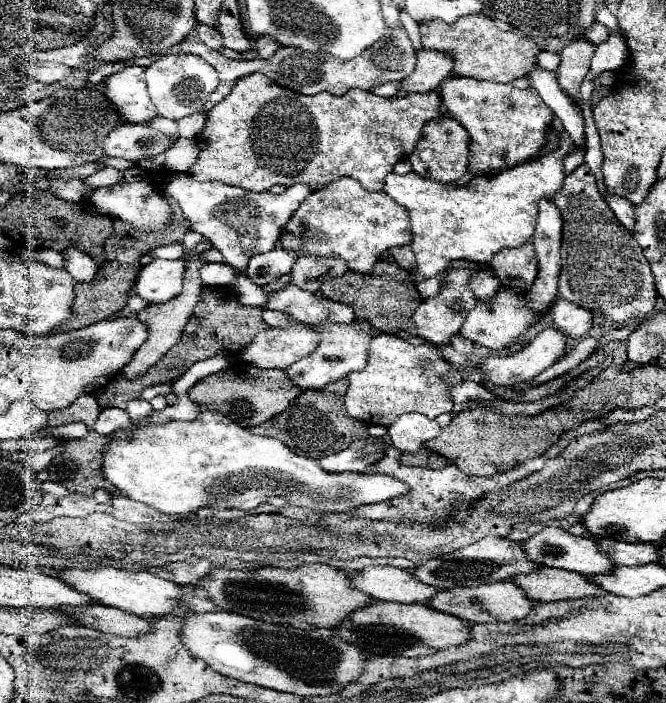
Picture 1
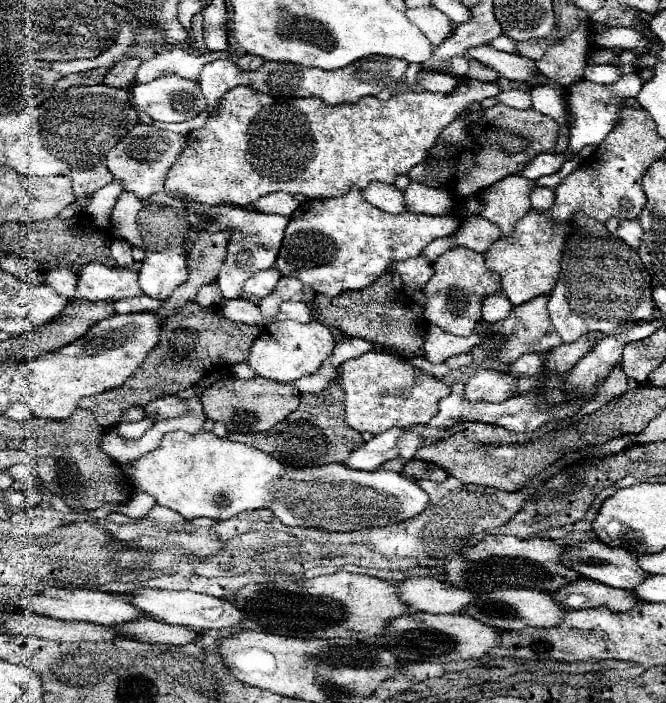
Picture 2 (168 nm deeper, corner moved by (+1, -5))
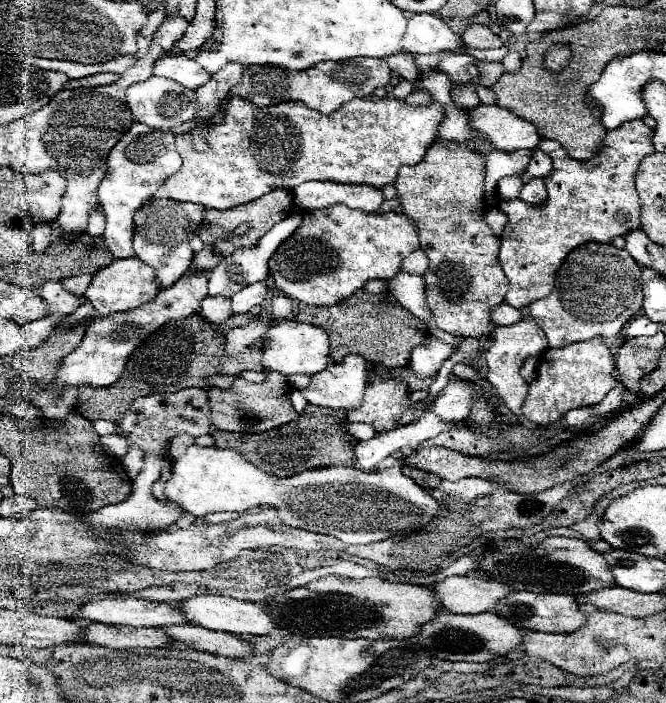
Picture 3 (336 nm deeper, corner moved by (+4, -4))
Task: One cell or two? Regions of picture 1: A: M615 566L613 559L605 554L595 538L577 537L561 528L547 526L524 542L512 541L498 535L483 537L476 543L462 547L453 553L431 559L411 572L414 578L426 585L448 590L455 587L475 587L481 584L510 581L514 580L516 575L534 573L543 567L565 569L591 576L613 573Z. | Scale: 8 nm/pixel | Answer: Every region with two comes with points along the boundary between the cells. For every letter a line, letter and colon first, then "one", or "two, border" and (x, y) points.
A: two, border (524, 542), (524, 552), (543, 566)

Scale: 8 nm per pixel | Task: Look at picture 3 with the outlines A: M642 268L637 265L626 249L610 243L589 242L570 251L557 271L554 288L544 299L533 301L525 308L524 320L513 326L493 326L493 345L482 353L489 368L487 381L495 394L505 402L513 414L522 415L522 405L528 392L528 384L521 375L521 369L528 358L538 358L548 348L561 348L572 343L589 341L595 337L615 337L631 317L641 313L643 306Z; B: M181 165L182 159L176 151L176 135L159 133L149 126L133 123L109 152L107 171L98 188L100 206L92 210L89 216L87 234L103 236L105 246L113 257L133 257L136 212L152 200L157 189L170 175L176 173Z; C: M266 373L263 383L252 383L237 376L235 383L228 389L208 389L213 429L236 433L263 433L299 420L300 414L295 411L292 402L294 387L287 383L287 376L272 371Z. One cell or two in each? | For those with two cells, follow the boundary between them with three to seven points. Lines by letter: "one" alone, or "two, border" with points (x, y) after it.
A: two, border (525, 315), (543, 331), (548, 347)
B: two, border (100, 205), (105, 217), (103, 235)
C: one

